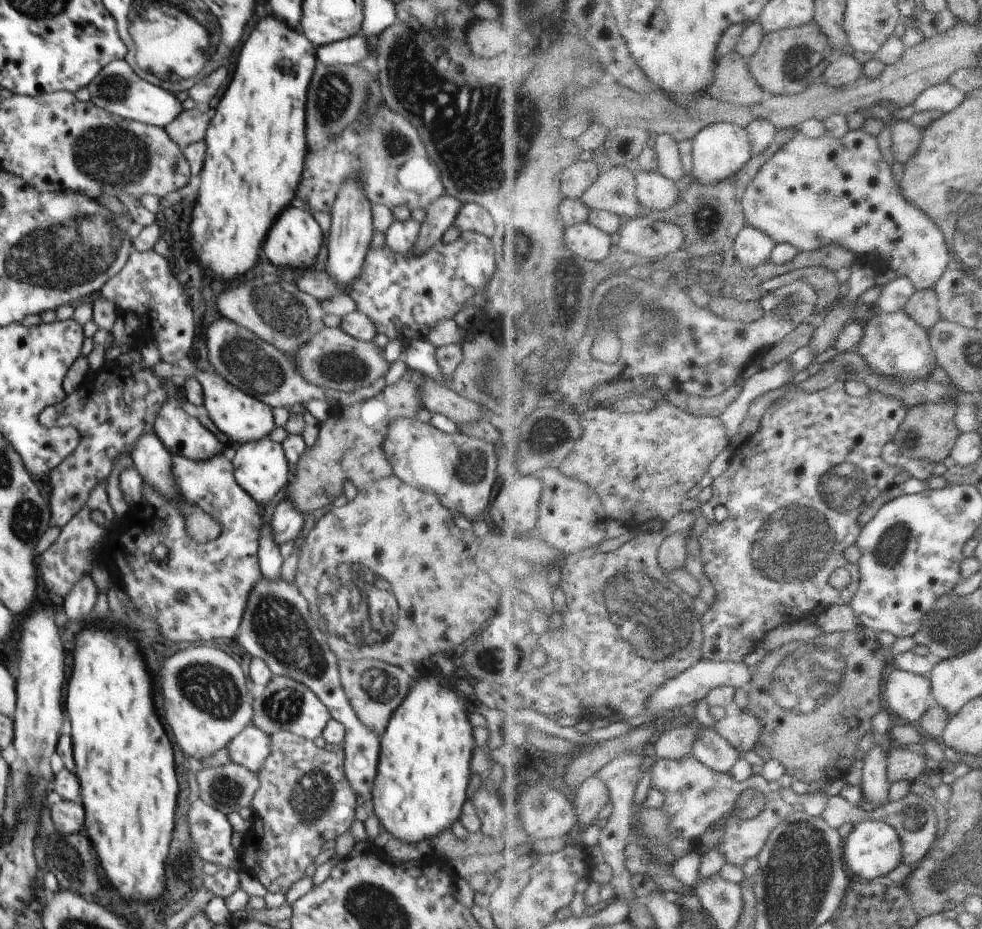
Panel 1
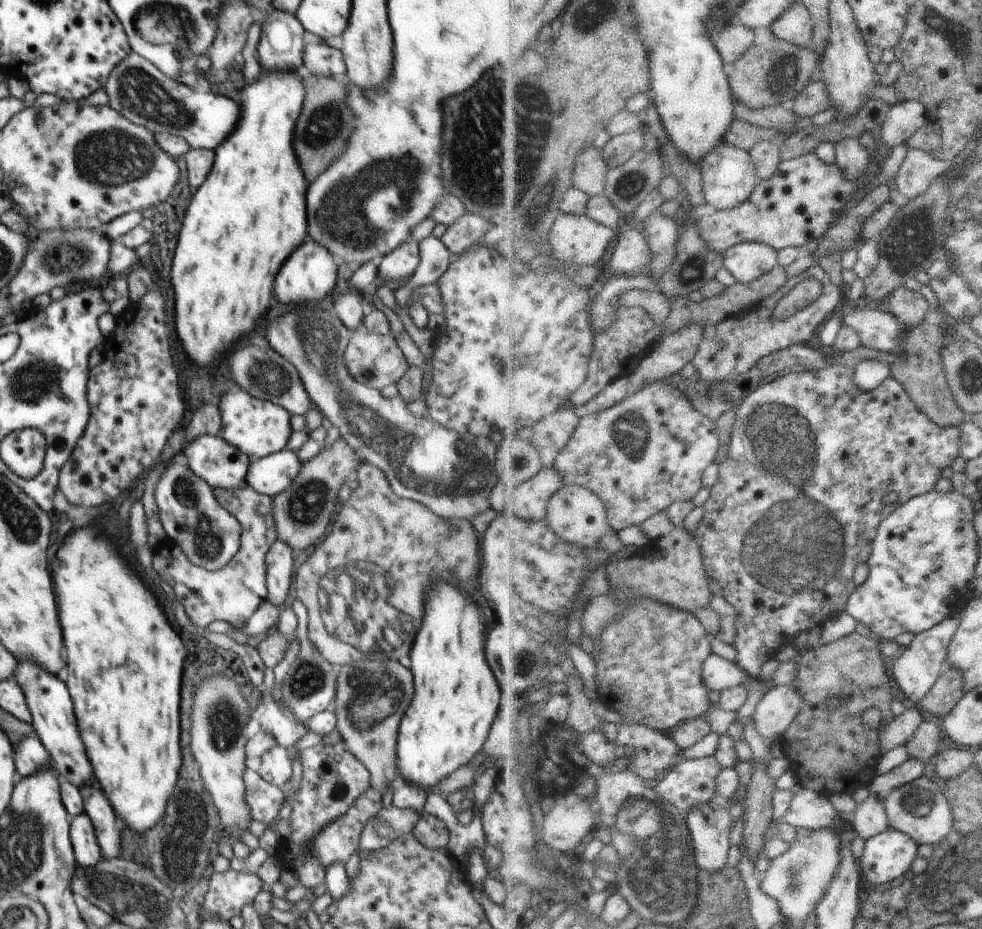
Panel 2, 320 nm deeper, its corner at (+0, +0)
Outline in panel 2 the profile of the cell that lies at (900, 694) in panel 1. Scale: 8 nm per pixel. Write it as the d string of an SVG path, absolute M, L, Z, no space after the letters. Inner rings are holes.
M960 614L952 615L938 626L922 634L915 635L912 644L908 646L908 652L896 662L894 667L894 676L907 698L920 704L932 692L934 686L940 682L940 678L942 678L946 669L950 640L952 640L960 623Z

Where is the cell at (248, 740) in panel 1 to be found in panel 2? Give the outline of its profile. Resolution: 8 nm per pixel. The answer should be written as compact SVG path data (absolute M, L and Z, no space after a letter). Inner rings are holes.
M276 745L262 754L258 772L266 782L285 789L292 776L291 760L288 750Z

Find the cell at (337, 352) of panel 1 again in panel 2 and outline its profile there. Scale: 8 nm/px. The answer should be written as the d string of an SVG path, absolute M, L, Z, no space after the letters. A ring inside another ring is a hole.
M363 324L352 332L349 345L344 350L346 369L352 374L353 380L378 390L382 390L388 384L398 382L410 365L403 352L399 350L396 338L392 334L379 335L370 332Z

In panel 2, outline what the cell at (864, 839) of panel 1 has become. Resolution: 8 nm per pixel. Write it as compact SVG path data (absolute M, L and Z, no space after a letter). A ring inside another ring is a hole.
M890 828L866 842L865 851L859 860L861 862L861 871L878 888L890 887L891 882L906 876L910 872L914 860L918 858L918 848L920 848L920 845L919 842L916 842L915 838L912 838L911 834Z

